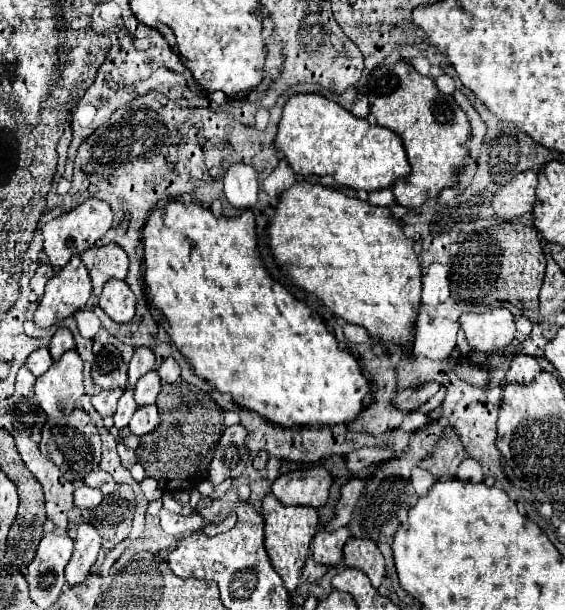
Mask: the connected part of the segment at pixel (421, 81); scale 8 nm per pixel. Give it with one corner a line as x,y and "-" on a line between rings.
397,61
397,63
387,63
381,65
369,79
367,83
367,99
369,99
369,111
373,113
375,121
381,127
391,129
403,139
407,159
411,163
411,173
403,179
397,179
393,183
393,193
399,205
407,207
409,211
420,212
427,199
435,199
445,187
453,187
457,183
457,175
463,169
465,157
469,155
467,143
471,137
471,127
467,121
467,115
463,109
453,101
453,97
443,95
437,85
433,83
431,77
419,75
411,63
407,61

